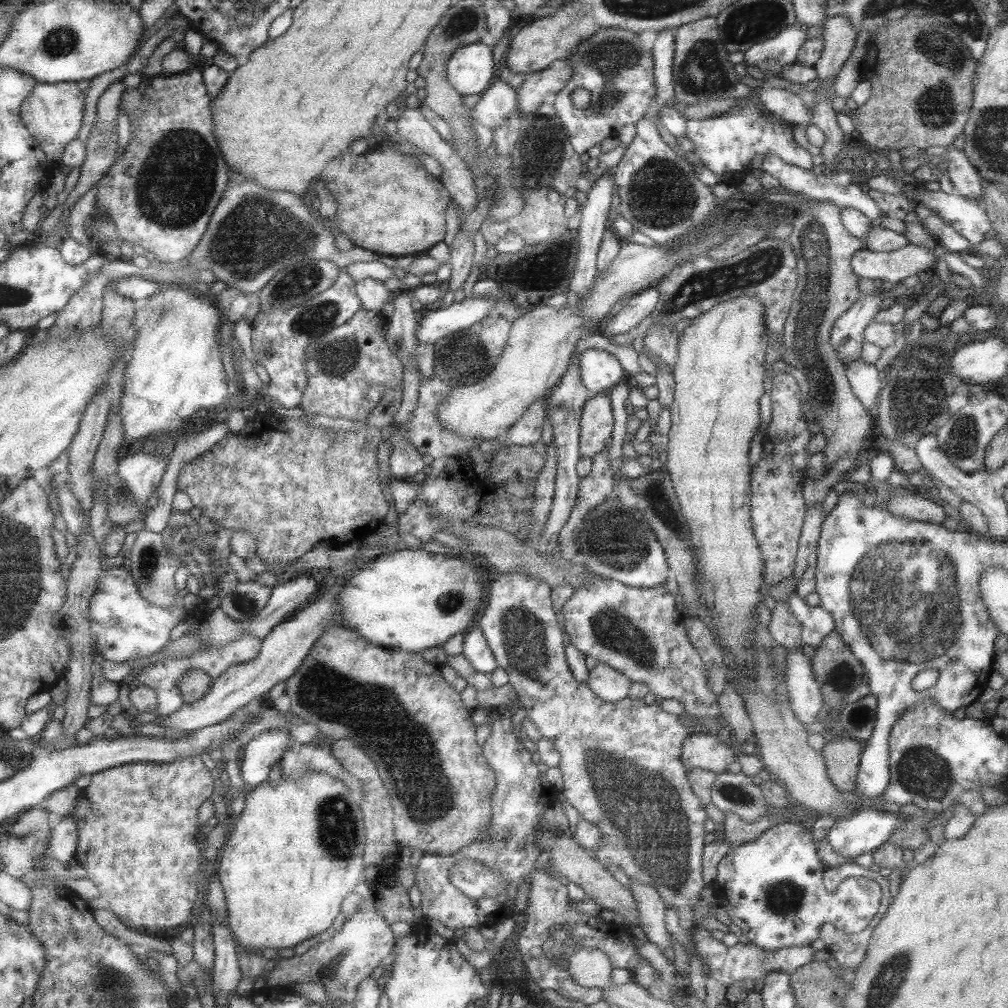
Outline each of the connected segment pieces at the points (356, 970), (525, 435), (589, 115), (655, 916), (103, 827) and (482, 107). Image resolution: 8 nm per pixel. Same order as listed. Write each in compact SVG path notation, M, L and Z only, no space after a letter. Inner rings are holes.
M363 899L358 911L329 940L318 942L305 954L277 959L274 969L265 977L267 986L284 987L298 982L317 982L336 1004L355 1006L359 985L390 958L397 941L392 924L377 911L375 901Z
M545 396L538 398L511 429L506 431L500 442L507 446L529 446L537 444L541 438L541 426L546 418Z
M601 28L568 52L562 58L563 61L574 71L550 101L565 132L566 141L570 142L577 154L583 154L607 136L615 137L621 126L637 122L654 99L656 86L652 56L650 50L641 44L639 34L618 28ZM574 88L584 88L591 92L591 100L585 110L571 106L569 95Z
M630 880L632 894L638 912L638 926L642 928L645 938L658 946L660 950L671 947L669 936L664 927L665 905L657 891L648 884Z
M195 754L195 756L189 756L189 758L179 758L179 760L169 762L169 764L161 764L161 762L131 763L92 775L91 784L87 788L81 789L77 808L73 814L69 814L69 818L75 820L77 832L79 832L75 860L86 870L86 880L89 883L93 882L100 891L100 895L91 902L91 908L109 910L109 912L113 912L121 920L123 925L128 926L128 928L135 928L135 931L148 935L164 929L174 931L175 928L185 924L185 920L191 916L193 900L197 900L197 896L199 896L199 892L197 892L199 870L203 868L201 866L204 866L208 860L205 855L199 852L199 826L197 826L197 823L199 823L199 808L217 790L219 790L219 784L216 771L209 770L203 764L201 754Z
M498 78L479 94L476 104L470 108L470 120L493 130L506 120L506 116L516 109L515 106L516 90Z

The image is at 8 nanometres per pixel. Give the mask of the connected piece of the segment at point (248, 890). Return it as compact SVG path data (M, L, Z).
M307 771L303 776L294 779L283 777L279 780L265 781L255 789L245 794L244 810L237 817L232 833L229 834L224 849L221 850L221 860L217 866L217 872L224 886L224 895L228 906L227 921L234 937L241 948L249 949L260 954L264 948L293 948L308 938L326 931L341 915L343 900L353 892L353 888L365 880L363 878L363 854L365 854L365 830L364 814L360 809L360 799L355 796L350 788L340 779L321 771Z

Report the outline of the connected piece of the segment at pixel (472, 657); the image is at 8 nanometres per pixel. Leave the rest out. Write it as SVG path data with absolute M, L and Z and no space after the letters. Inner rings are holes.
M479 627L469 630L463 639L463 656L469 660L473 670L488 674L496 669L496 661L492 650L489 650L484 633Z

